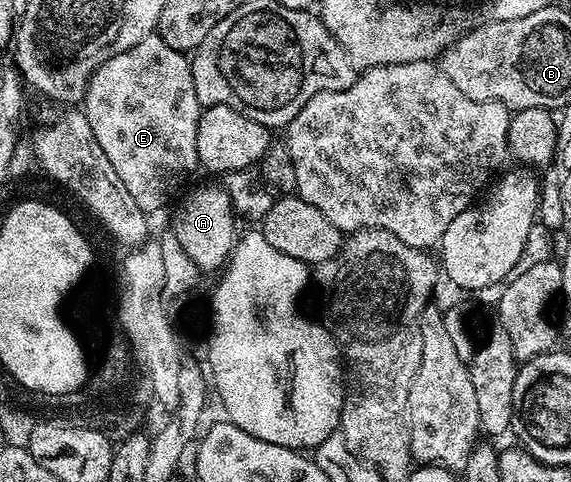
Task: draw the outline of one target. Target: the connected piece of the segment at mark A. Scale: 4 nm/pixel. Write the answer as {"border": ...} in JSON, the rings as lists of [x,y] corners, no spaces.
{"border":[[[216,183],[200,185],[180,199],[181,197],[177,200],[179,203],[174,211],[170,233],[183,246],[184,253],[192,259],[199,272],[221,270],[236,242],[236,234],[234,235],[236,216],[231,199],[226,191]]]}

